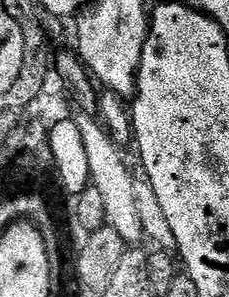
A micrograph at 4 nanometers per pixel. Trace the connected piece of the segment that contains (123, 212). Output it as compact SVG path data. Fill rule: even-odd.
M80 113L74 121L81 132L81 144L85 144L85 156L89 159L91 185L97 188L97 192L101 192L101 197L105 200L107 225L113 228L113 232L117 232L117 236L121 236L123 242L142 243L143 229L137 212L137 199L133 193L137 178L136 175L131 175L131 170L123 159L124 151L107 135L106 130L90 113Z

